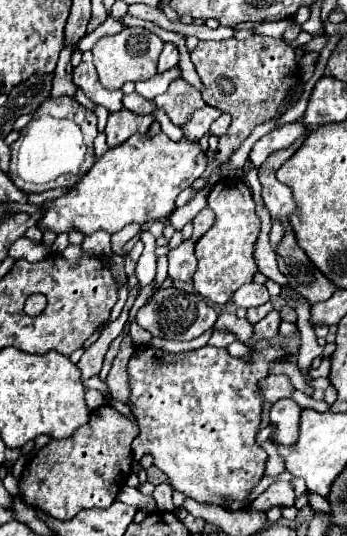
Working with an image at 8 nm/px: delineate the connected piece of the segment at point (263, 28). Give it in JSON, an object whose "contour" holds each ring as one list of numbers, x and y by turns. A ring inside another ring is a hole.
{"contour":[[280,20,273,22,263,22,257,24,253,29,254,34,270,36,273,38,282,38,283,32,287,27,296,24,295,20]]}

